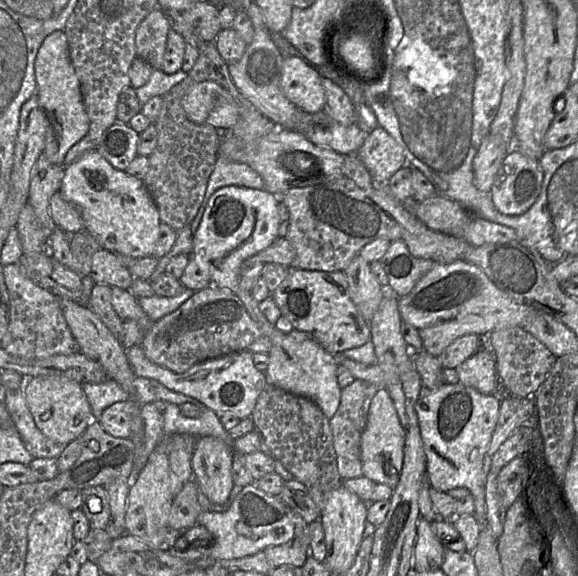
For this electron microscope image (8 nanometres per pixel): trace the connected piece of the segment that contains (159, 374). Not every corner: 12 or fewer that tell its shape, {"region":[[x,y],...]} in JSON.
{"region":[[125,349],[137,377],[217,414],[251,416],[268,384],[249,350],[180,374]]}

